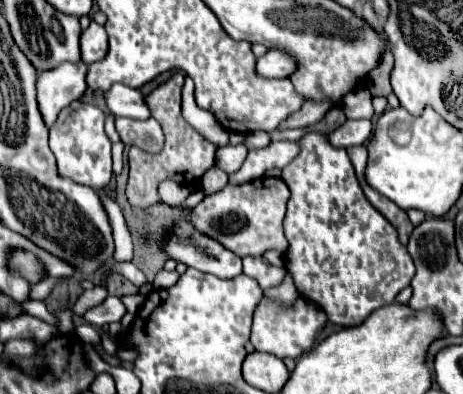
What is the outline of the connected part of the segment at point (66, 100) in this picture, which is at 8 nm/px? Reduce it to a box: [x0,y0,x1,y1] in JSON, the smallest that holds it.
[38,61,88,127]

